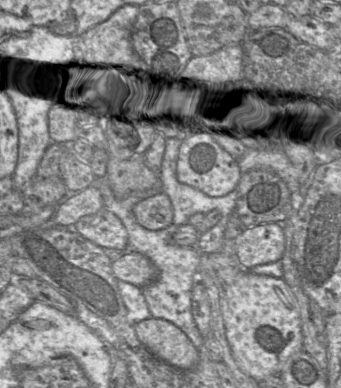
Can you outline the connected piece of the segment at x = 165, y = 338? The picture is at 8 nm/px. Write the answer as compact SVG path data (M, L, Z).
M150 317L134 324L140 342L158 359L181 369L191 369L199 361L199 349L176 325Z

